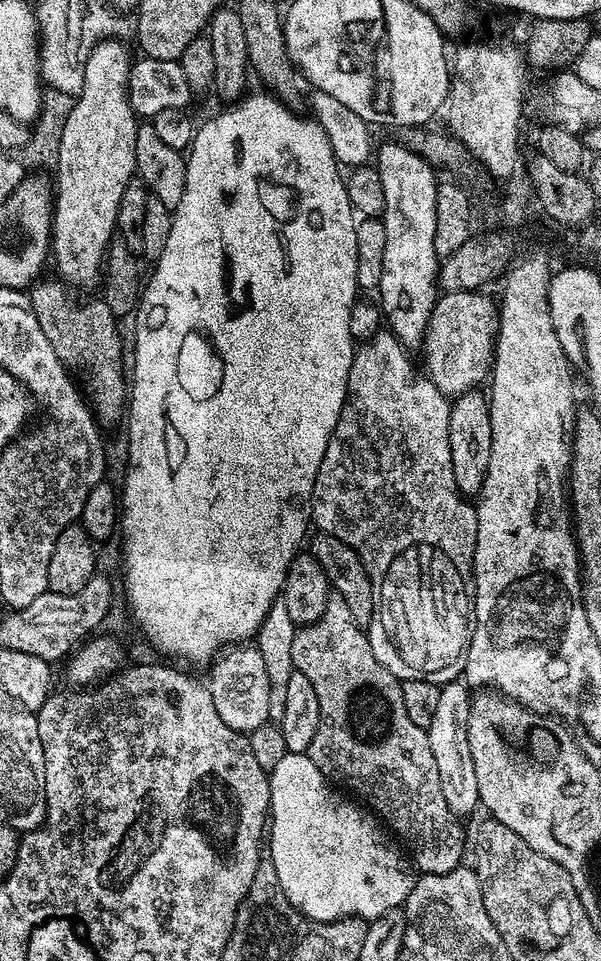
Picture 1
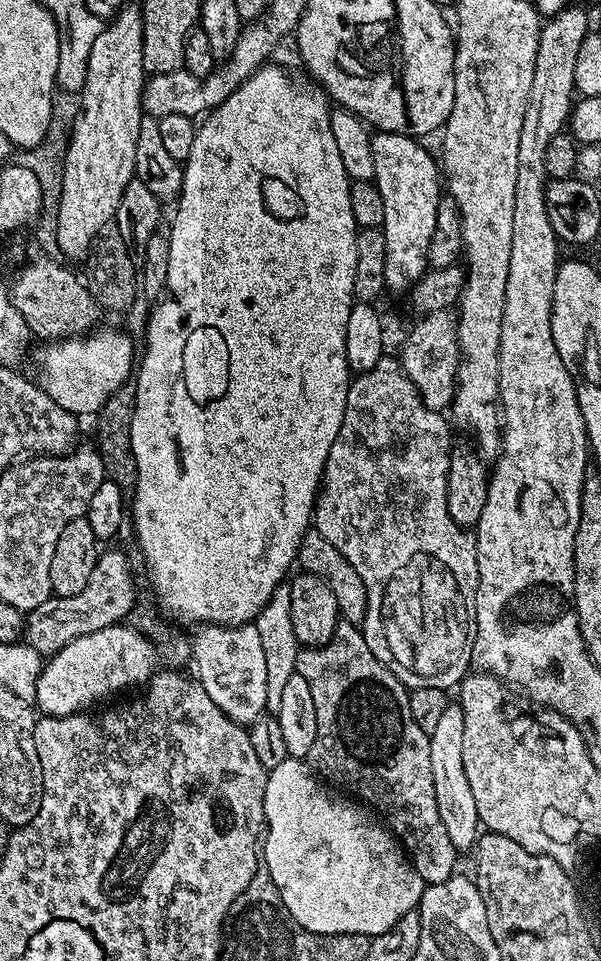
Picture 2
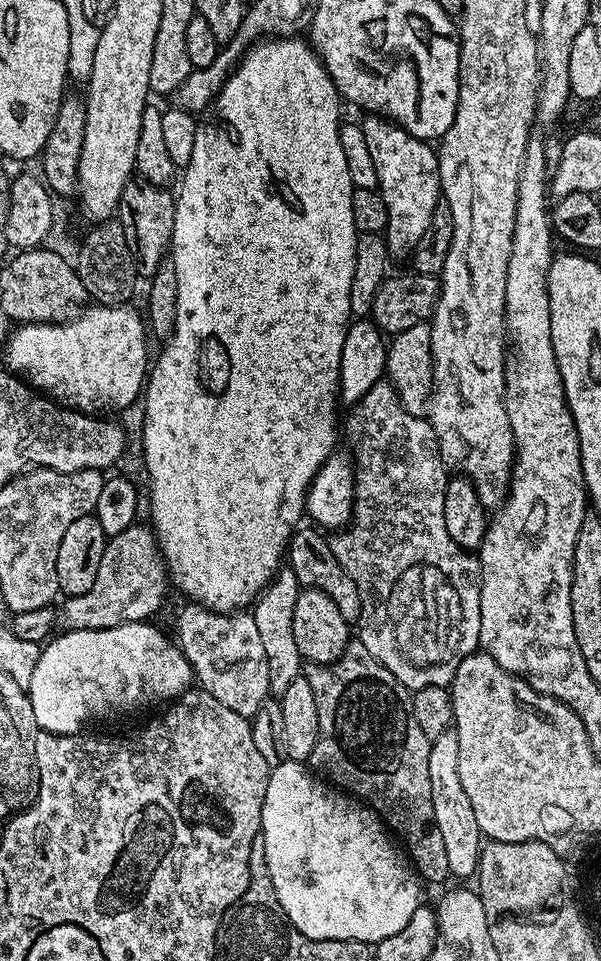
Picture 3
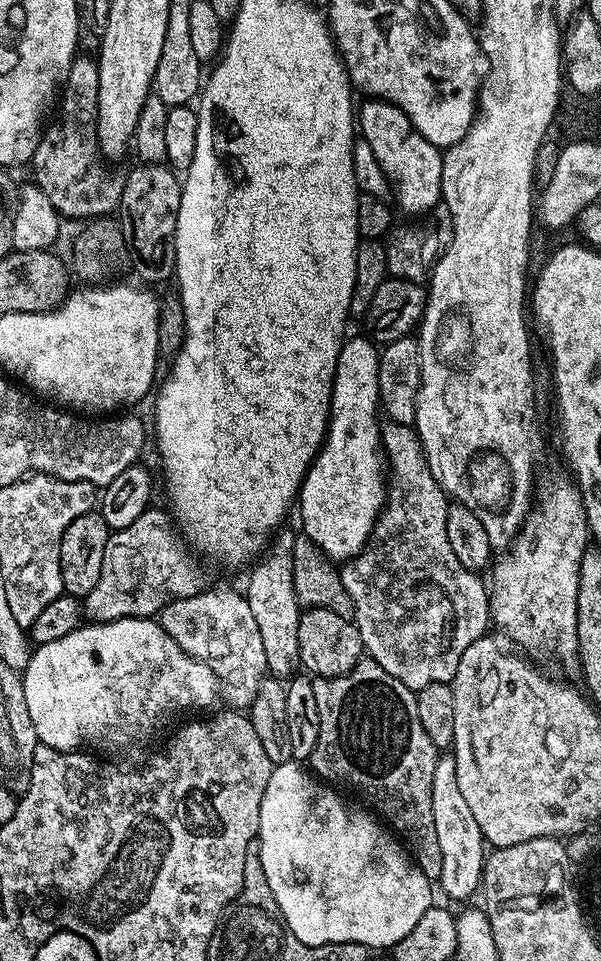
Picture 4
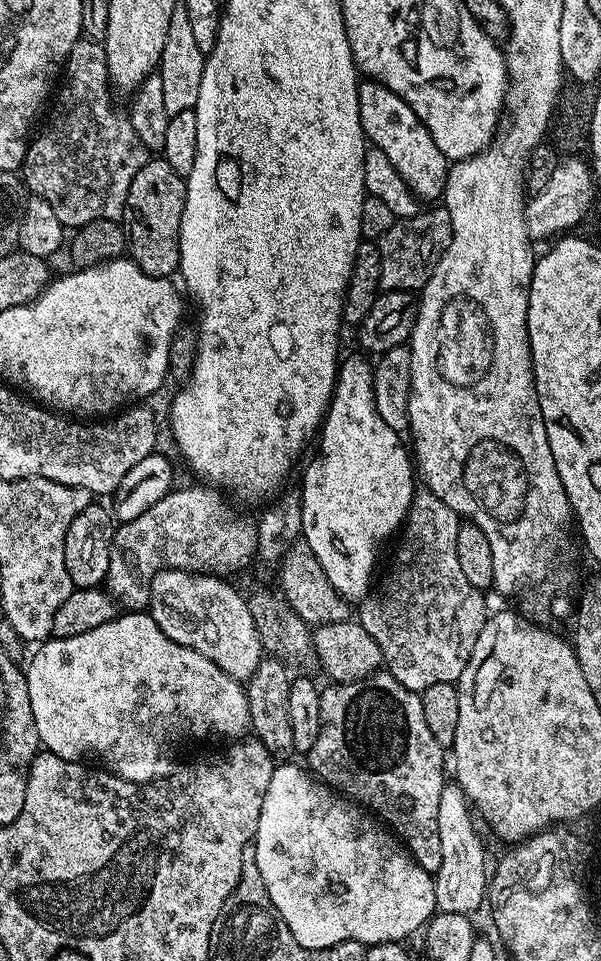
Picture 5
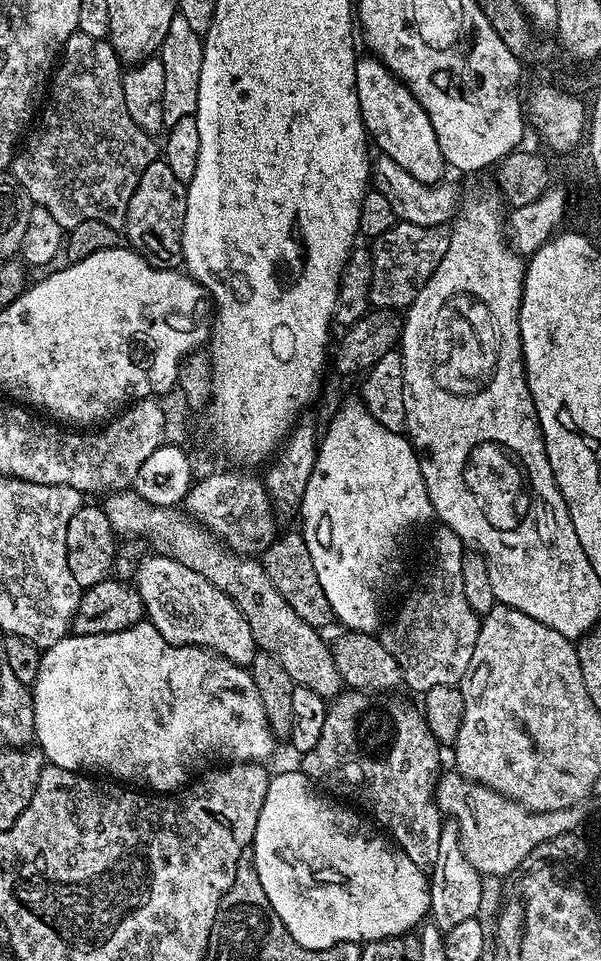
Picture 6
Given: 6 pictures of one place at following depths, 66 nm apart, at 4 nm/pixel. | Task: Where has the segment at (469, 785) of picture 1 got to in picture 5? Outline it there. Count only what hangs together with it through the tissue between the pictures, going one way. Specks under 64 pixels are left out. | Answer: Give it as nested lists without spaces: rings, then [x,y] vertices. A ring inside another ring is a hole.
[[[445,783],[442,796],[438,798],[438,842],[442,842],[442,866],[434,873],[436,882],[436,907],[442,912],[454,914],[476,914],[486,900],[490,883],[489,865],[484,865],[484,848],[472,821],[470,801],[460,785]]]

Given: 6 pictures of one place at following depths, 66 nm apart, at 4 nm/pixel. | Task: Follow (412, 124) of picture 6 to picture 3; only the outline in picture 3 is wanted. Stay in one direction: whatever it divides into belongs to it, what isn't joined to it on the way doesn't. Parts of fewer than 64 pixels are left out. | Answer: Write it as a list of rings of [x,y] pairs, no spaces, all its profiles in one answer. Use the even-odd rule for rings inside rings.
[[[368,114],[363,118],[366,146],[370,149],[370,158],[378,174],[376,188],[386,202],[389,254],[392,258],[408,255],[411,257],[420,244],[419,240],[429,235],[436,204],[442,199],[437,149],[427,140],[414,138],[414,134],[410,134],[401,124],[395,124],[386,116]]]

